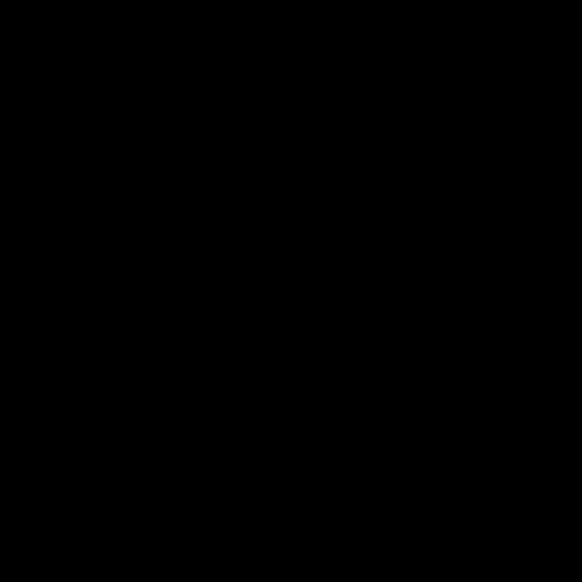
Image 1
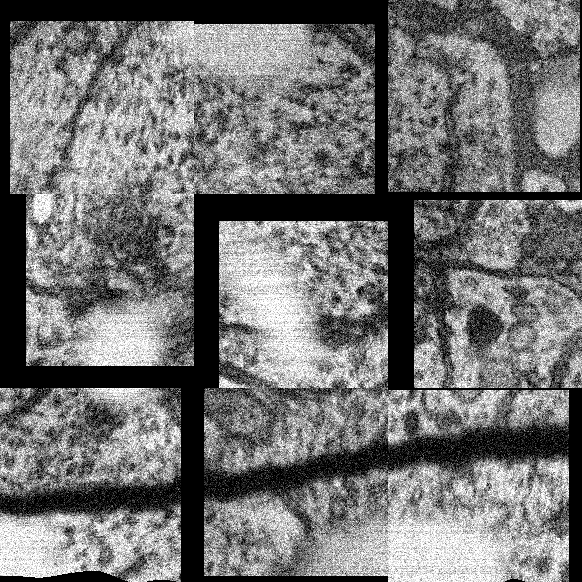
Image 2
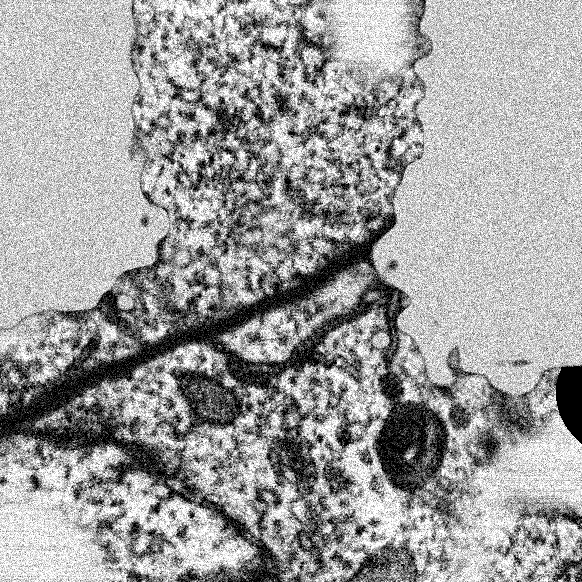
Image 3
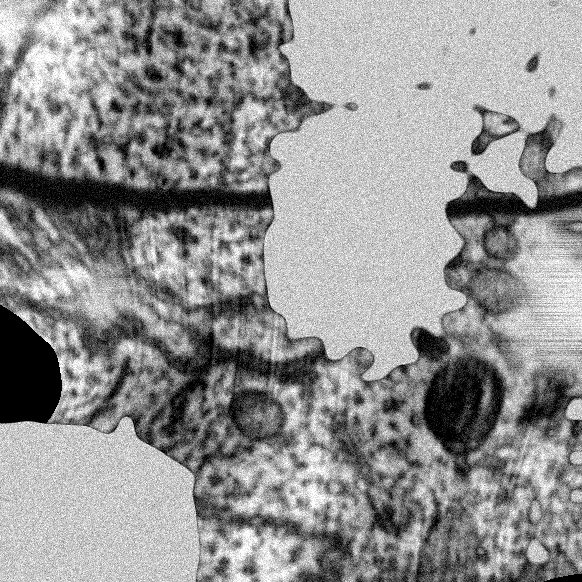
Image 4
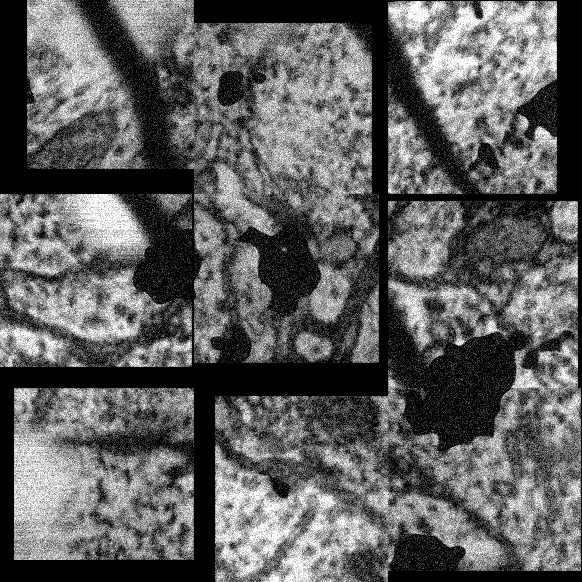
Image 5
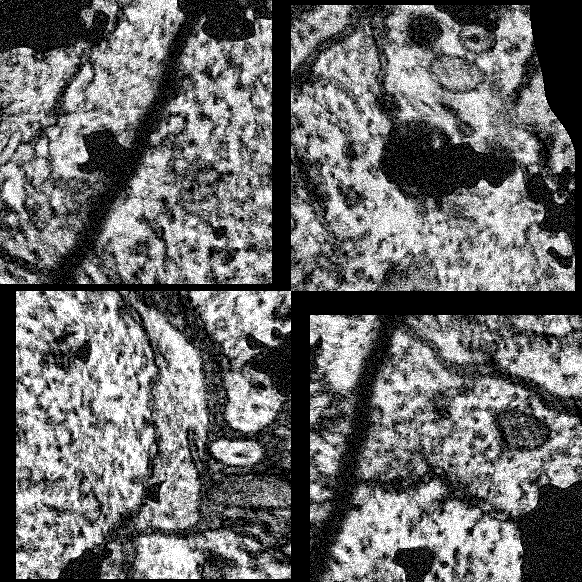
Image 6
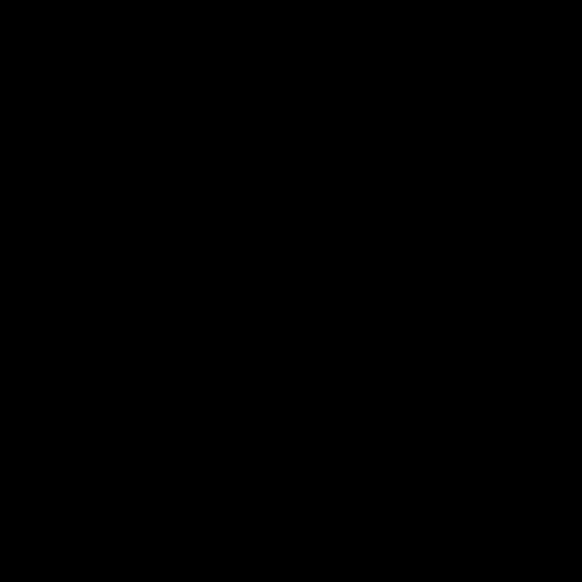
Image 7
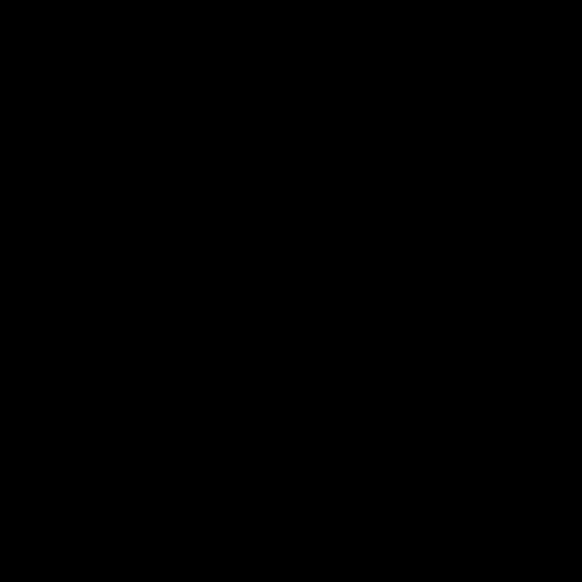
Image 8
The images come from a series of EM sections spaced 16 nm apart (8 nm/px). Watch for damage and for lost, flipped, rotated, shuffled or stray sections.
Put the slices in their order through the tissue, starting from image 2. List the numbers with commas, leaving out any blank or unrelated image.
2, 5, 3, 6, 4

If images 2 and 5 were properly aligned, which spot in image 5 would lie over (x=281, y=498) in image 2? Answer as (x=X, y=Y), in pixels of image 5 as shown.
(x=482, y=528)

